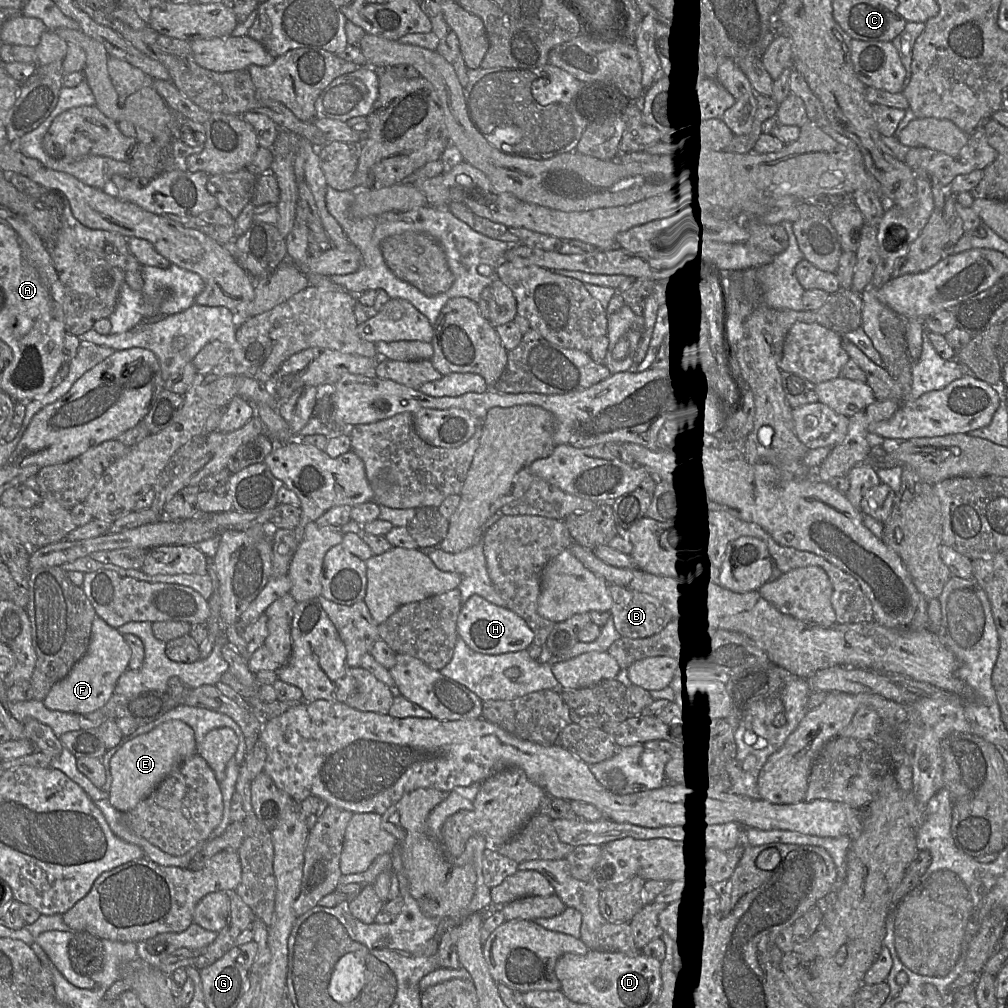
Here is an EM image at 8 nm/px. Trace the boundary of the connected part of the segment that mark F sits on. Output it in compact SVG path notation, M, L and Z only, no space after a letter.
M96 615L87 652L64 679L51 687L43 704L50 710L76 714L86 714L101 708L114 694L119 677L128 669L130 657L131 649L123 635Z

